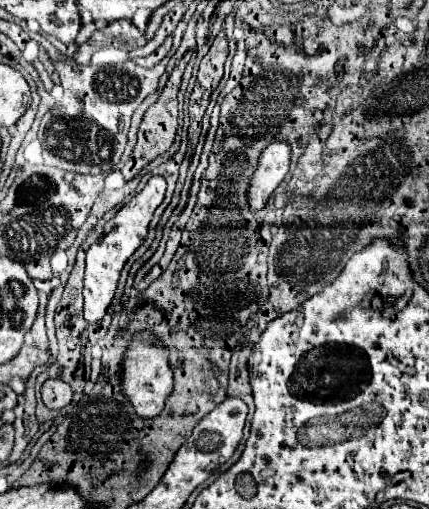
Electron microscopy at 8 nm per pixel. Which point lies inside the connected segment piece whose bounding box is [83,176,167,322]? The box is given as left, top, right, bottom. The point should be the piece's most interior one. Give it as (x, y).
(126, 231)

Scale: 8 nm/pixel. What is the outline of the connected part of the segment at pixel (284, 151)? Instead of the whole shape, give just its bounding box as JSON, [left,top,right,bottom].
[249,142,289,210]

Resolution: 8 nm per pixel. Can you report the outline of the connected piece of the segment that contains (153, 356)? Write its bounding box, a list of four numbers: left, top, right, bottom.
[121,332,173,418]

